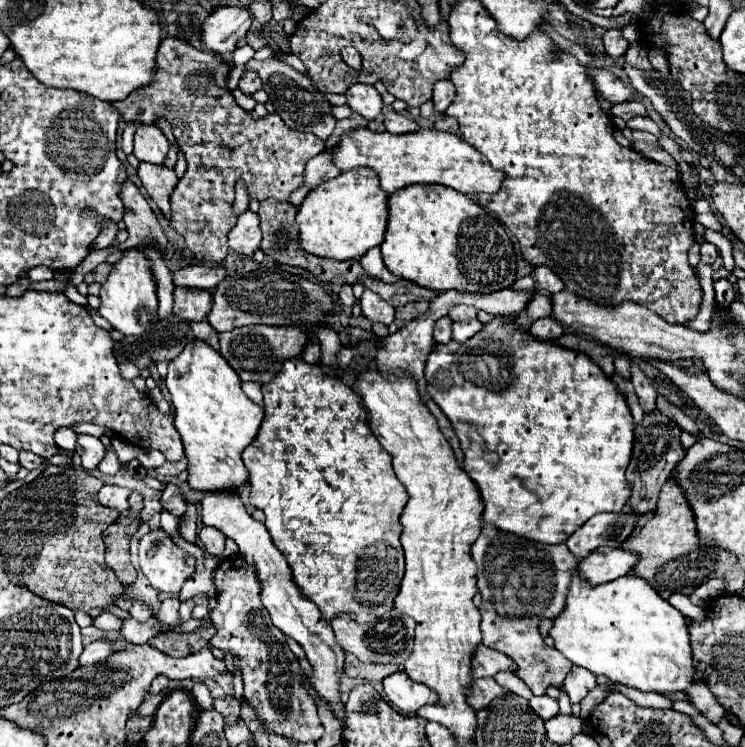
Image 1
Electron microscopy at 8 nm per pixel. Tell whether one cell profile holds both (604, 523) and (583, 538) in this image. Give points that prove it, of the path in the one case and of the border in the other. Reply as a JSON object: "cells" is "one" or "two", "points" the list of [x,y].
{"cells":"one","points":[[587,531]]}

